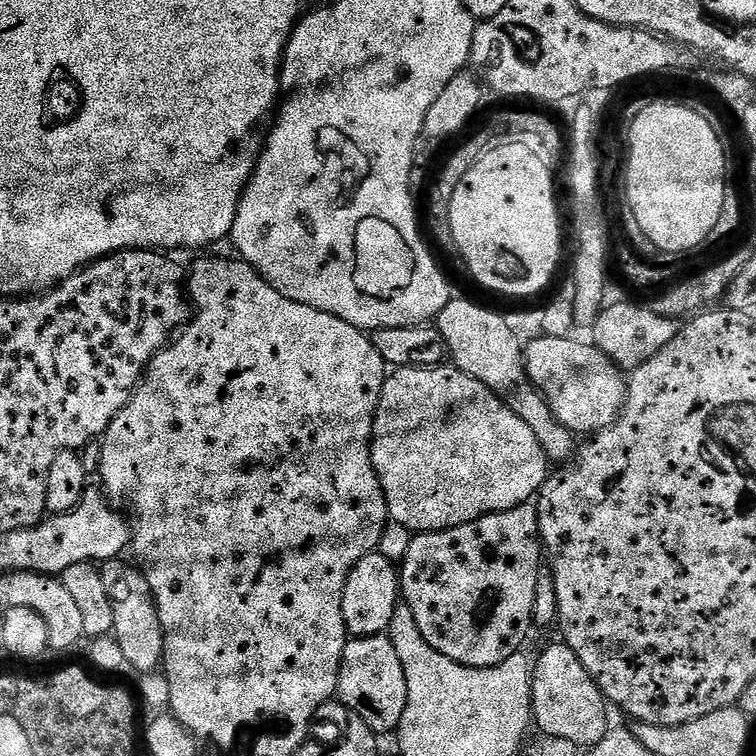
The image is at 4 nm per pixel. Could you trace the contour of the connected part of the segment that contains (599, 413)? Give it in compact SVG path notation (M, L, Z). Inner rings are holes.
M543 334L537 337L529 344L527 341L524 361L529 378L546 398L550 410L554 410L558 422L574 434L595 434L613 424L624 407L625 373L591 342L583 344L577 338L550 338Z

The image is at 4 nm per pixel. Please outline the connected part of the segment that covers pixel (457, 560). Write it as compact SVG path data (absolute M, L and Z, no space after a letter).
M531 503L483 516L450 530L413 535L410 550L406 550L398 567L403 603L410 614L414 614L422 638L426 638L438 654L446 654L446 658L462 666L493 668L525 647L524 639L534 628L534 594L542 567L538 514Z

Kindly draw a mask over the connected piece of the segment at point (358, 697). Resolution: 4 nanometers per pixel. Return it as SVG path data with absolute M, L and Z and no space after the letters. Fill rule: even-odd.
M387 634L382 636L357 636L349 639L342 654L342 666L338 674L336 696L339 703L350 709L371 732L395 733L406 710L406 670L398 659L398 650Z

